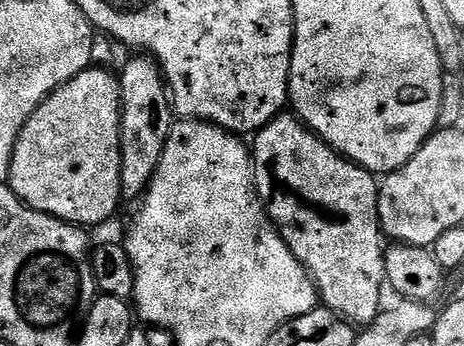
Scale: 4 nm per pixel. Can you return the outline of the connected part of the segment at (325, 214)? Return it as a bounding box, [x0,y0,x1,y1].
[252,111,386,327]

